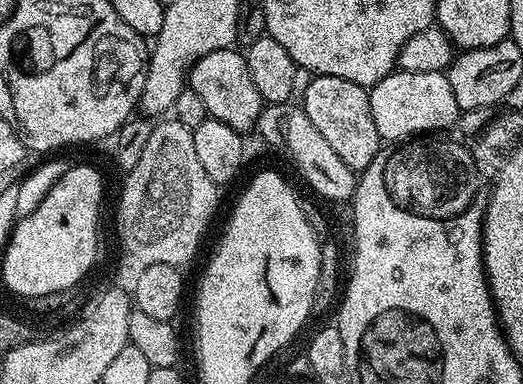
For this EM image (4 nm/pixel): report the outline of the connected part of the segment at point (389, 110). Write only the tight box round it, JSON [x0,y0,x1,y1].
[368,71,458,143]

